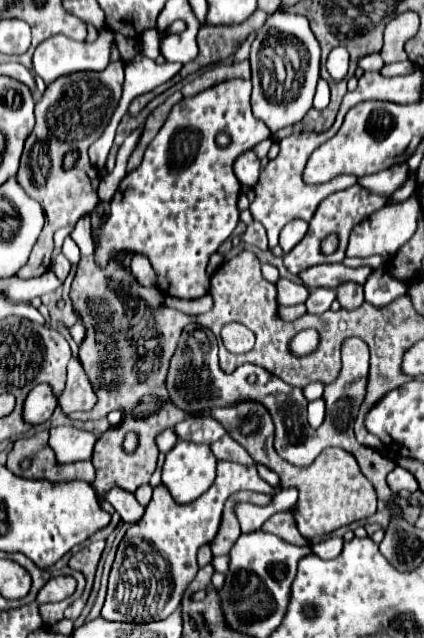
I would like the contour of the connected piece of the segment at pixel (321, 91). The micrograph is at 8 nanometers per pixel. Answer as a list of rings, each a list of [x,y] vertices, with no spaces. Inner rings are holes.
[[[321,78],[319,84],[317,84],[317,94],[315,94],[315,108],[317,110],[323,110],[325,106],[329,104],[329,84]]]

